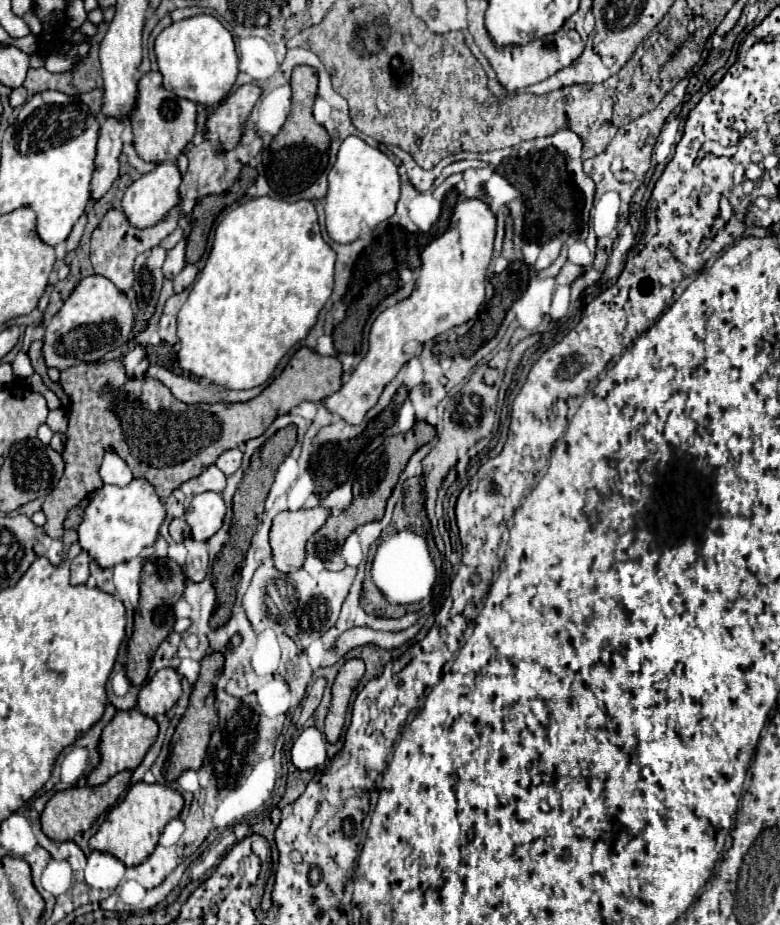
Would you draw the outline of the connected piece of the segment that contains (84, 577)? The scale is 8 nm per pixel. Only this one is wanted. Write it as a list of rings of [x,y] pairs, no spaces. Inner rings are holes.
[[[80,553],[70,561],[70,585],[84,585],[88,581],[90,577],[88,563],[90,563],[88,553]]]

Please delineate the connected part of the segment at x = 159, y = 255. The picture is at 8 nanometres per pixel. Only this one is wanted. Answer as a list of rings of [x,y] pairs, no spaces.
[[[160,245],[152,247],[136,257],[134,327],[132,327],[132,337],[128,341],[132,341],[140,331],[144,331],[148,327],[148,321],[154,315],[154,309],[156,309],[156,303],[160,297],[160,289],[162,289],[162,281],[164,281],[164,275],[162,275],[164,257],[166,257],[166,249],[162,249]]]

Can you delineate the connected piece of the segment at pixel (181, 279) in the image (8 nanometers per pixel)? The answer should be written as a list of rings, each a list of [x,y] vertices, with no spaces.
[[[186,265],[186,267],[174,277],[174,291],[176,291],[176,293],[182,293],[186,287],[190,287],[190,285],[194,283],[196,275],[198,275],[196,265]]]

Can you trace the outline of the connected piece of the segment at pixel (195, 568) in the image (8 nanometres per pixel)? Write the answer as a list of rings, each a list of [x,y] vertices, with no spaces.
[[[188,537],[184,541],[184,545],[188,549],[188,557],[186,557],[186,565],[184,565],[188,581],[200,583],[200,581],[204,581],[206,569],[208,569],[208,549],[206,549],[206,543]]]

